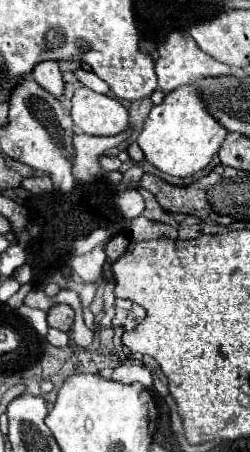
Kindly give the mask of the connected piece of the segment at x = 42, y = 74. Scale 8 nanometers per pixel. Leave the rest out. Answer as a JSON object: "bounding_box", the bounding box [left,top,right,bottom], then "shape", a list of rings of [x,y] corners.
{"bounding_box":[31,60,65,98],"shape":[[[53,60],[39,62],[39,64],[33,68],[31,76],[33,76],[47,92],[51,92],[53,96],[57,96],[57,98],[63,96],[63,86],[65,86],[65,82],[63,82],[63,78],[61,78],[61,70],[59,70],[57,62],[53,62]]]}

